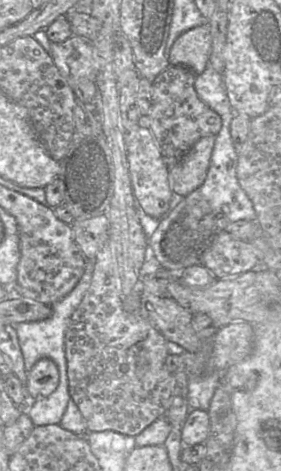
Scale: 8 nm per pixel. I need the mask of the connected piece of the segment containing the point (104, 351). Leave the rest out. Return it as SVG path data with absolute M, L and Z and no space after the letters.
M109 239L95 257L90 286L70 318L64 342L69 394L84 417L88 431L112 430L135 437L170 408L175 377L167 369L165 361L170 354L171 341L143 316L142 309L139 315L125 311L116 259Z

